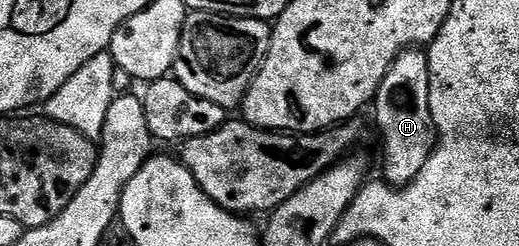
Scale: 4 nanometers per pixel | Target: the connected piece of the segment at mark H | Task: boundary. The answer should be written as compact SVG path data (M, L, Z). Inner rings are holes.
M425 48L404 49L394 60L384 83L376 91L372 102L374 121L386 146L382 149L382 173L387 185L410 185L424 171L424 165L432 155L436 134L430 110L430 68Z

